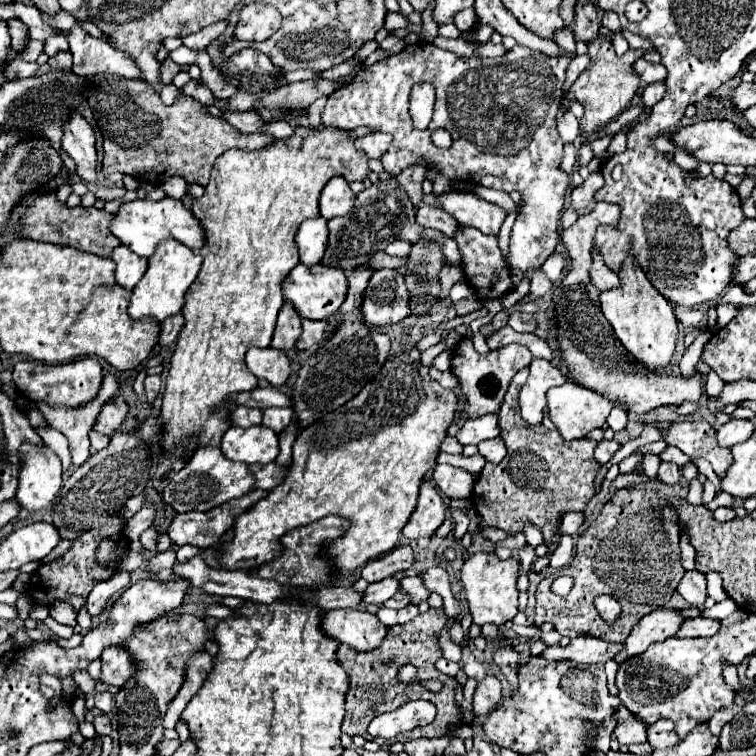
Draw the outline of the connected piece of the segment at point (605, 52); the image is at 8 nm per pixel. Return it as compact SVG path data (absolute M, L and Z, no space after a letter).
M598 36L596 40L588 42L590 64L578 76L578 80L572 84L568 98L566 98L566 100L578 100L584 106L584 118L580 122L582 136L590 136L590 134L598 132L610 120L614 120L620 112L626 110L626 106L630 104L630 100L634 98L634 94L640 88L640 78L632 66L638 58L642 58L642 54L644 54L644 50L628 50L624 56L616 56L612 42L604 36Z

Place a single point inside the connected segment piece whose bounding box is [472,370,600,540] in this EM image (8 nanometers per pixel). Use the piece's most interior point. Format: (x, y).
(542, 476)

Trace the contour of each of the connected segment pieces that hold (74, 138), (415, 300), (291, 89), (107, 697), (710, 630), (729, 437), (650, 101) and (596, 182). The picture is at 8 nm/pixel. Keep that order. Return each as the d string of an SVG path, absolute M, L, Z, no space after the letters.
M72 110L62 126L62 150L74 160L76 174L86 182L96 182L96 136L78 110Z
M422 240L412 246L412 252L408 256L408 270L412 272L406 276L406 286L412 294L410 308L412 314L428 314L432 306L438 302L436 294L440 290L438 286L438 270L442 264L442 250L438 242L434 240Z
M328 80L294 82L268 94L266 98L260 98L252 110L264 122L286 120L292 126L296 126L302 122L302 118L306 116L306 110L314 100L318 100L320 96L332 94L334 90L336 90L334 82L328 82Z
M102 692L102 694L94 694L94 702L96 702L96 708L102 710L102 712L110 712L112 704L114 704L114 698L110 692Z
M688 618L682 622L682 626L678 628L678 632L674 636L678 638L698 638L698 636L712 636L716 634L720 628L720 622L718 620L712 620L712 618Z
M730 420L726 422L720 430L718 430L718 444L722 448L732 448L734 444L746 442L746 438L750 438L750 434L754 432L754 424L748 420Z
M656 82L654 86L646 86L646 88L642 90L642 104L648 106L648 108L652 108L656 102L662 100L664 92L666 92L664 82Z
M594 172L594 174L590 174L580 186L576 186L576 188L572 190L572 206L574 206L574 210L576 210L580 216L590 214L590 212L594 210L594 206L596 206L594 196L596 196L596 192L598 192L602 186L604 186L602 174L600 174L600 172Z

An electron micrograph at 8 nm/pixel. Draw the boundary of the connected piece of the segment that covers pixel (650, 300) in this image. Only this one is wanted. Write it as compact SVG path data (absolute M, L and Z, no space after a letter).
M632 252L622 262L618 278L620 278L618 288L600 292L598 300L602 302L602 314L614 328L624 348L630 350L630 354L634 354L634 358L644 362L650 370L660 370L672 360L678 338L678 320L672 312L672 306L654 290L654 286L642 272Z

